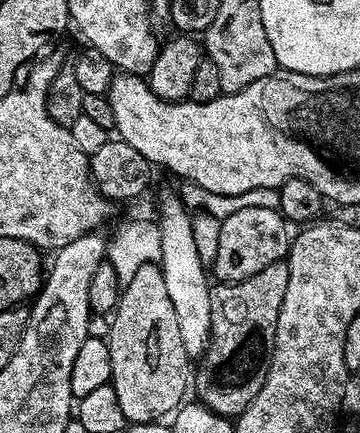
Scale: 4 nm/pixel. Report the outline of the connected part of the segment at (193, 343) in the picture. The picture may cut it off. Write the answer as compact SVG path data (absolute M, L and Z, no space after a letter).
M172 195L166 196L160 203L158 226L162 237L162 253L158 266L166 281L166 293L170 297L170 305L174 305L174 313L178 316L178 334L182 336L182 345L189 360L196 361L203 356L204 350L208 347L208 340L212 338L210 325L212 287L210 282L208 283L210 275L206 270L206 264L198 257L198 249L194 246L192 215L177 196Z

